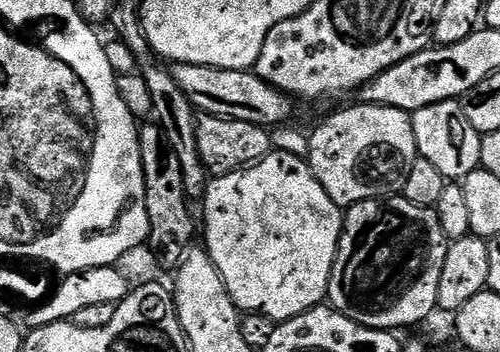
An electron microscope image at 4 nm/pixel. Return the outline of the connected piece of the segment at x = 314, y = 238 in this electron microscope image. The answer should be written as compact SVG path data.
M272 150L271 154L266 155L262 161L252 163L250 167L244 167L242 171L214 176L208 182L201 196L201 202L203 202L203 223L201 219L201 227L202 230L203 227L207 230L205 250L209 253L213 265L217 265L221 277L225 281L225 289L229 289L229 297L233 297L233 301L238 305L240 312L248 313L247 311L252 311L255 315L264 315L265 318L271 319L270 321L282 321L292 319L309 309L320 306L327 299L331 270L339 252L339 238L343 232L344 212L335 204L333 197L329 197L329 193L325 193L325 189L321 189L321 181L317 181L317 177L313 177L311 166L307 164L304 156Z

